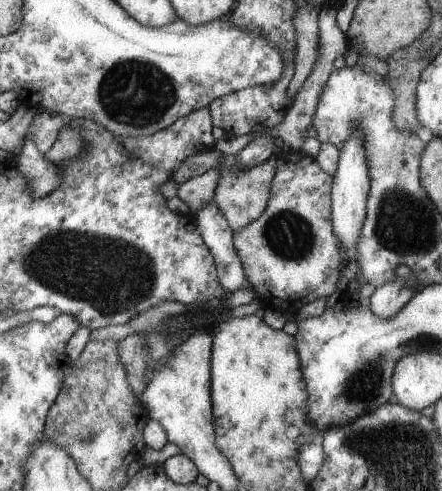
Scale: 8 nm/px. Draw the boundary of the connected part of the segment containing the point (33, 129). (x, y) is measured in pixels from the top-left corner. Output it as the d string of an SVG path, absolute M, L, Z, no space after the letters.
M40 109L39 113L33 117L33 121L29 123L26 137L31 137L35 141L40 154L45 155L57 141L57 135L59 135L59 131L63 129L67 120L59 113Z

